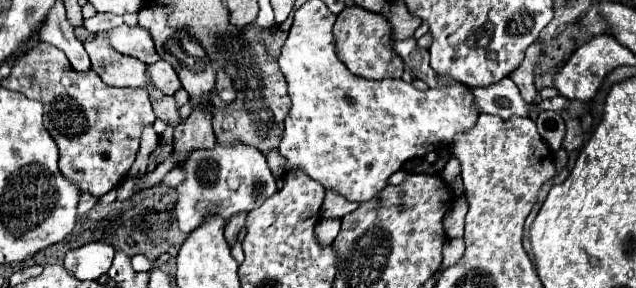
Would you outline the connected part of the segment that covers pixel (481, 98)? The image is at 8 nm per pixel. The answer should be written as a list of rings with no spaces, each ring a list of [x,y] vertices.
[[[505,78],[487,88],[473,88],[473,94],[479,112],[495,114],[503,120],[511,116],[527,116],[531,110],[531,104],[521,98],[519,88],[513,84],[511,78]]]

